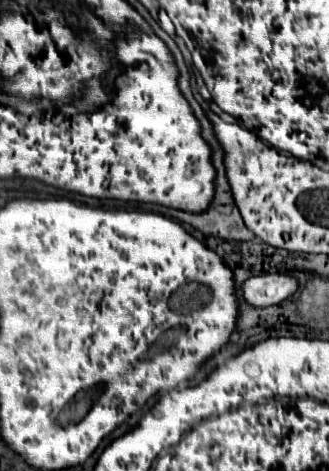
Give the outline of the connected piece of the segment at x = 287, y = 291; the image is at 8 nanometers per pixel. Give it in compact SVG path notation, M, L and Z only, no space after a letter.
M282 273L250 277L244 283L244 299L254 307L268 307L282 303L298 291L298 279Z

